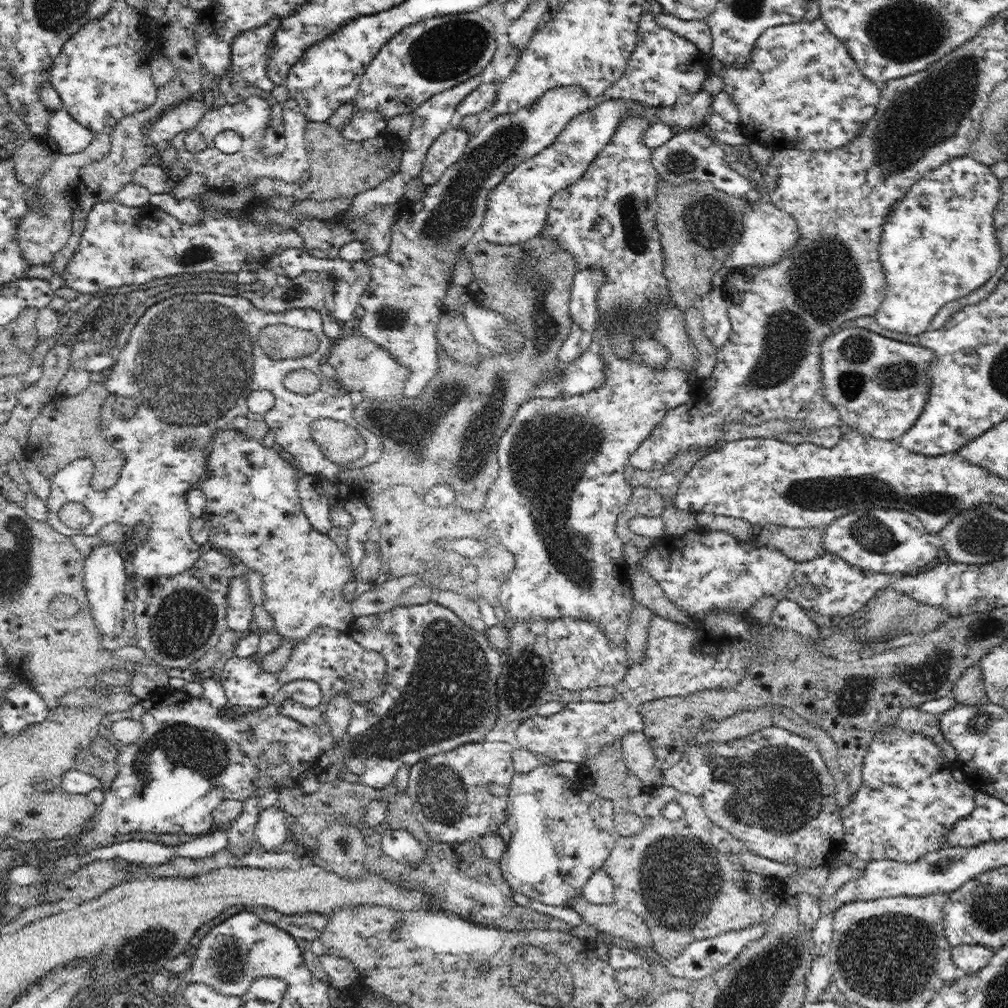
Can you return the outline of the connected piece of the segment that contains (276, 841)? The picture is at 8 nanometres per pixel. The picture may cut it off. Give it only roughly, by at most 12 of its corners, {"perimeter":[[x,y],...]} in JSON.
{"perimeter":[[281,806],[259,814],[255,837],[262,849],[274,853],[288,841]]}

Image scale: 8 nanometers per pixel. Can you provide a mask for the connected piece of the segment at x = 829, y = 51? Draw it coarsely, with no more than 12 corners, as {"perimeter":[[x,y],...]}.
{"perimeter":[[822,18],[710,56],[747,140],[840,149],[882,85]]}

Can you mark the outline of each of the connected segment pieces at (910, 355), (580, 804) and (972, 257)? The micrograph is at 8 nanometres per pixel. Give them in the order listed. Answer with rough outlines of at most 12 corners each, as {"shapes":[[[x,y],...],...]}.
{"shapes":[[[866,328],[821,344],[823,394],[898,440],[930,397],[934,351]],[[541,762],[508,786],[512,890],[567,907],[614,837]],[[969,155],[885,218],[882,328],[918,336],[1000,266],[1000,179]]]}

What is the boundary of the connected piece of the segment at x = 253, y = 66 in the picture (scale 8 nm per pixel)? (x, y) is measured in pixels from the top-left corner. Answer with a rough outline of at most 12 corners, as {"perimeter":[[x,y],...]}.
{"perimeter":[[281,20],[232,40],[231,70],[270,93],[268,48]]}

